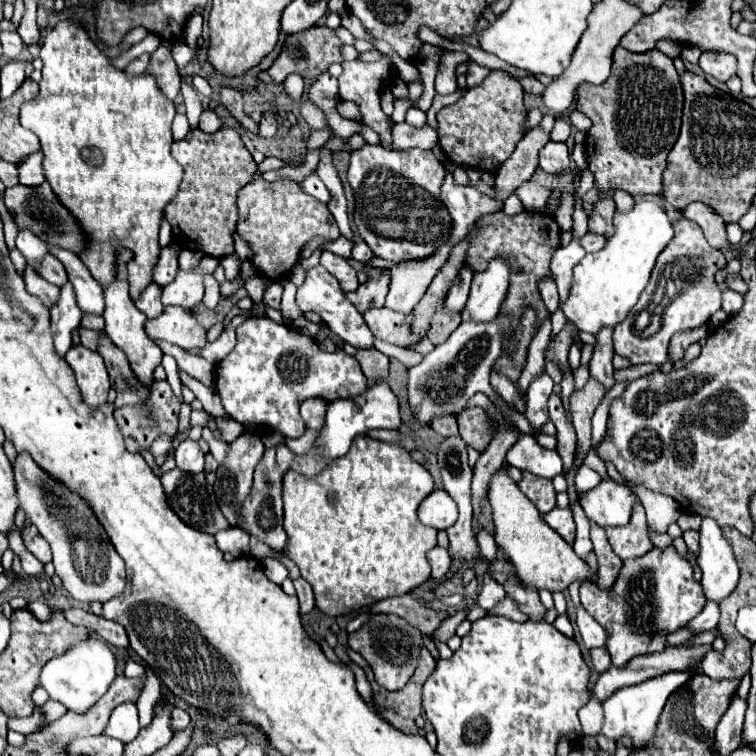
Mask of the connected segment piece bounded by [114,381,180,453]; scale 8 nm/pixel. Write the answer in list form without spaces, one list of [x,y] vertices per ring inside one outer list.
[[[154,381],[152,383],[152,393],[150,393],[150,401],[146,405],[136,405],[136,407],[120,407],[114,411],[116,423],[124,435],[124,443],[126,449],[130,453],[140,453],[140,451],[148,451],[152,441],[158,439],[160,435],[170,435],[174,437],[178,433],[178,411],[180,411],[180,401],[178,397],[172,393],[168,381]]]

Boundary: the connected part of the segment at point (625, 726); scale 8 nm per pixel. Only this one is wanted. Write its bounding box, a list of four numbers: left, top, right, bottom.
[602,669,696,747]

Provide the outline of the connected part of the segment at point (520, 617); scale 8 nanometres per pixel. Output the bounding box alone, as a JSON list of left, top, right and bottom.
[487,597,528,623]

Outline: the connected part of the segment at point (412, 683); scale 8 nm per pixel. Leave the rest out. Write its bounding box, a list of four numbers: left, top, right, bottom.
[346,649,436,733]

